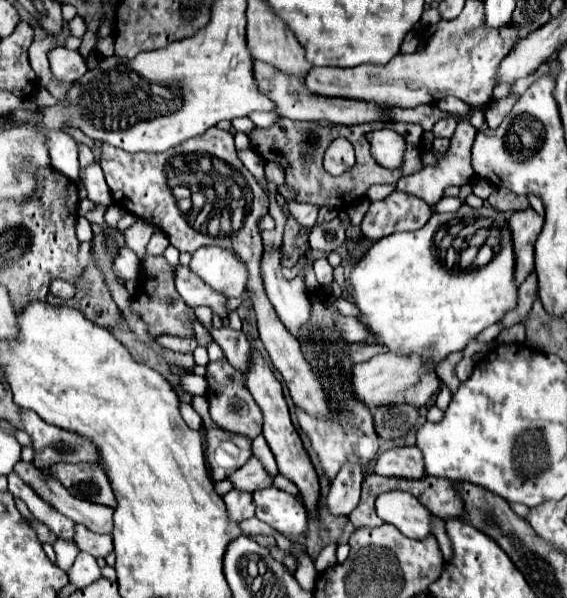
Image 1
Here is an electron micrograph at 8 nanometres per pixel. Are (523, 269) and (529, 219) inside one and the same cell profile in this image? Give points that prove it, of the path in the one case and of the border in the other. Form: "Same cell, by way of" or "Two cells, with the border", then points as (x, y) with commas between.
Same cell, by way of (521, 245)

